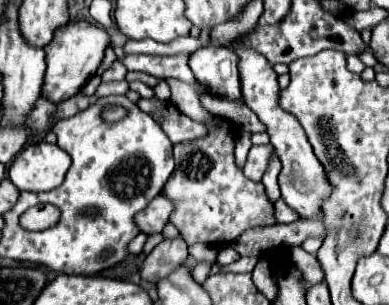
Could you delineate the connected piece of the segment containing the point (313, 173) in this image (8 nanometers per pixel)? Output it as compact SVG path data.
M237 47L239 55L239 73L241 73L241 87L243 87L243 103L257 113L257 117L265 123L267 133L271 137L271 145L275 149L275 155L281 161L281 173L279 173L279 187L281 187L281 199L303 219L315 219L321 217L321 205L331 195L331 183L327 179L327 173L319 159L315 157L305 131L299 127L299 121L283 111L277 103L279 85L277 85L277 73L273 67L259 55L257 51L251 51L249 47Z

